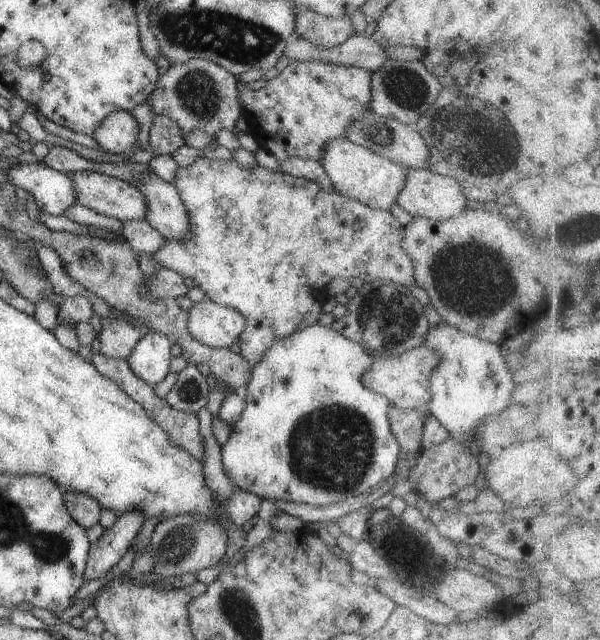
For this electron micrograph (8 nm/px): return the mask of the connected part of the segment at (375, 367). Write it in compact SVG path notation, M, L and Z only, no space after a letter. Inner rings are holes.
M421 345L400 356L382 356L382 358L377 356L373 360L372 368L368 372L364 372L362 377L362 384L366 388L386 396L392 402L393 407L404 408L404 410L426 408L426 405L432 400L430 376L442 360L442 356L436 350Z

